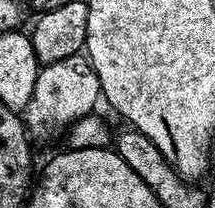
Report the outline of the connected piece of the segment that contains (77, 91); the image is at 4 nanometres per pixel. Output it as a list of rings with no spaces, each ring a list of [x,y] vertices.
[[[78,53],[58,62],[43,65],[37,74],[32,98],[23,109],[23,123],[33,141],[48,142],[53,136],[61,137],[72,122],[91,115],[98,100],[102,98],[102,87],[96,77],[89,57]]]

